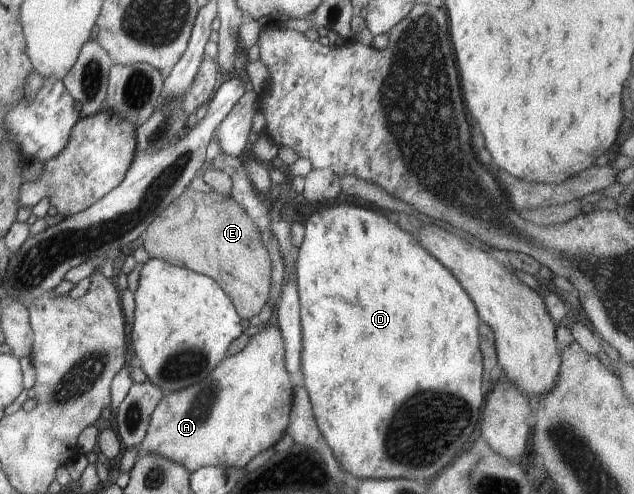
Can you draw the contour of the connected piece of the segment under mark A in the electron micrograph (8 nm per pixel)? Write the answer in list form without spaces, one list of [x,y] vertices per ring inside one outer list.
[[[268,322],[262,328],[261,332],[250,337],[247,345],[240,352],[225,357],[201,382],[178,391],[167,393],[152,412],[151,420],[146,432],[145,438],[137,446],[141,454],[155,453],[174,460],[176,463],[182,464],[189,472],[195,472],[198,468],[204,466],[216,467],[225,465],[228,467],[243,470],[247,463],[257,456],[261,451],[267,450],[270,446],[274,446],[278,440],[286,434],[287,427],[290,423],[290,412],[293,404],[294,387],[289,379],[289,373],[285,366],[284,357],[284,338],[281,329]]]

